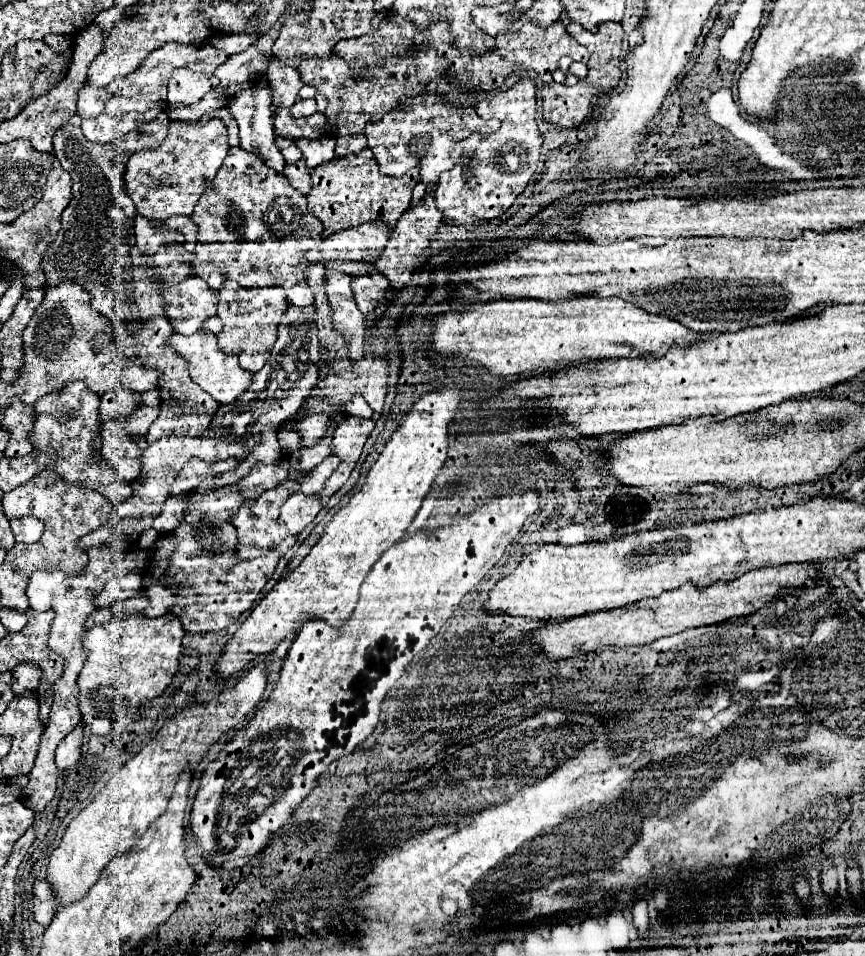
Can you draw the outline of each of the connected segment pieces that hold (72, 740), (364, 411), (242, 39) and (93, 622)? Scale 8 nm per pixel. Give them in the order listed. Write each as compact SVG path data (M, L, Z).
M81 720L75 730L71 734L67 734L63 738L63 742L57 746L57 754L55 754L55 764L59 770L65 770L65 768L71 768L77 764L79 756L81 756L81 744L83 744L83 728L85 728L85 722Z
M351 400L349 404L347 404L347 410L351 412L351 414L357 414L357 416L371 416L371 408L367 406L367 402L365 400Z
M229 34L223 38L211 38L209 42L213 46L219 46L221 50L225 50L227 54L237 54L237 52L243 52L245 48L249 48L257 38L259 38L259 34Z
M99 608L89 620L87 620L87 624L85 624L85 628L91 628L91 626L97 626L99 622L107 622L107 618L111 618L113 614L111 614L111 608Z

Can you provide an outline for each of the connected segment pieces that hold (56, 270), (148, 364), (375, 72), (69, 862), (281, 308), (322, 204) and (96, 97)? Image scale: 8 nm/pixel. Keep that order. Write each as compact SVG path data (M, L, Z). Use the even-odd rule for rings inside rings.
M73 116L67 120L63 128L57 130L53 136L53 152L59 160L59 164L71 174L73 178L73 198L67 210L63 212L63 226L59 230L59 240L51 244L51 250L47 252L47 258L43 260L43 268L47 274L47 286L55 282L79 282L83 288L91 294L91 306L111 318L115 324L125 322L139 322L147 318L165 318L163 310L163 284L161 274L155 272L153 262L141 262L141 252L135 246L135 232L133 232L133 216L135 216L135 204L127 194L127 186L123 182L123 174L127 168L127 160L131 154L139 152L135 150L133 132L129 136L123 136L109 144L95 144L89 142L81 132L81 118ZM91 282L103 282L103 294L101 288L91 288Z
M159 330L159 334L155 334L153 340L149 340L147 344L137 344L137 346L131 346L125 350L125 356L131 360L131 364L141 366L141 368L153 368L157 372L159 388L165 398L161 402L163 412L159 418L159 422L163 422L163 426L157 426L157 420L155 420L147 434L147 442L159 440L161 436L199 436L199 434L204 434L215 414L215 408L219 408L219 404L207 392L203 392L197 384L191 382L187 362L167 346L167 338L169 338L167 332Z
M413 48L405 58L391 58L391 62L377 64L375 68L367 68L367 74L361 82L351 78L351 66L337 54L331 54L329 60L319 58L303 58L299 66L299 76L303 84L317 88L328 100L324 112L327 117L327 134L331 136L347 136L347 134L363 134L367 122L379 122L383 114L401 106L403 98L415 98L425 94L425 88L443 76L447 70L447 62L433 48Z
M257 664L245 672L233 688L223 690L209 704L191 704L183 708L173 720L169 720L167 726L163 726L157 738L133 756L127 766L111 778L105 790L99 792L99 796L71 820L59 848L51 856L45 876L53 888L55 912L81 900L97 882L101 870L117 854L131 850L139 842L149 824L153 824L167 810L167 802L179 776L183 772L195 772L195 764L207 756L211 746L241 726L241 722L259 706L265 684L265 666Z
M223 288L219 294L221 294L221 302L217 308L217 316L223 320L223 330L217 334L219 346L223 348L225 354L239 356L241 368L255 374L265 366L271 348L277 340L277 326L281 324L281 316L289 306L285 300L285 290L283 288L253 288L253 290Z
M363 150L359 154L349 154L325 162L311 172L311 192L307 194L309 212L323 222L325 226L323 238L343 228L377 220L383 220L389 226L389 230L393 230L399 216L409 208L413 188L417 182L419 182L419 170L409 170L403 178L383 176L371 150Z
M89 84L79 88L77 96L79 96L77 98L77 114L81 118L93 118L93 116L101 114L105 108L105 102L109 100L107 88L95 88Z

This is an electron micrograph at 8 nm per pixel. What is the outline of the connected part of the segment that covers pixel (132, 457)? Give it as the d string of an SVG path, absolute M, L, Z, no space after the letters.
M109 420L101 430L103 448L101 454L107 460L107 466L117 472L121 480L133 482L141 474L141 456L143 450L127 436L121 422Z

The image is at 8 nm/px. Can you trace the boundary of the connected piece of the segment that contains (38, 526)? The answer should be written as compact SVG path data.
M31 516L13 518L11 530L13 530L17 542L37 542L43 532L43 522L37 518L31 518Z

